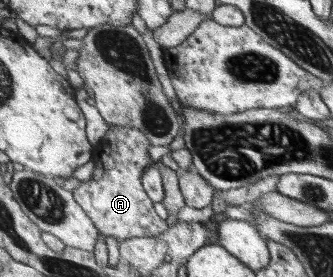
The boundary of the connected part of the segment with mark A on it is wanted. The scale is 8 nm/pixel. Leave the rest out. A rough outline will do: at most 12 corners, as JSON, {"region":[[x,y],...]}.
{"region":[[110,125],[89,181],[70,185],[98,230],[123,240],[169,229],[142,177],[151,140]]}

